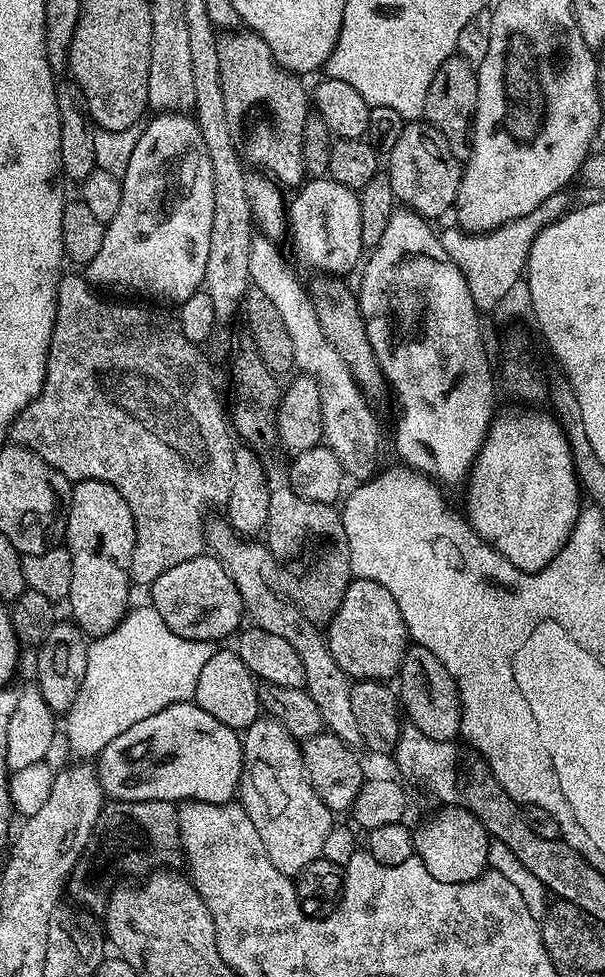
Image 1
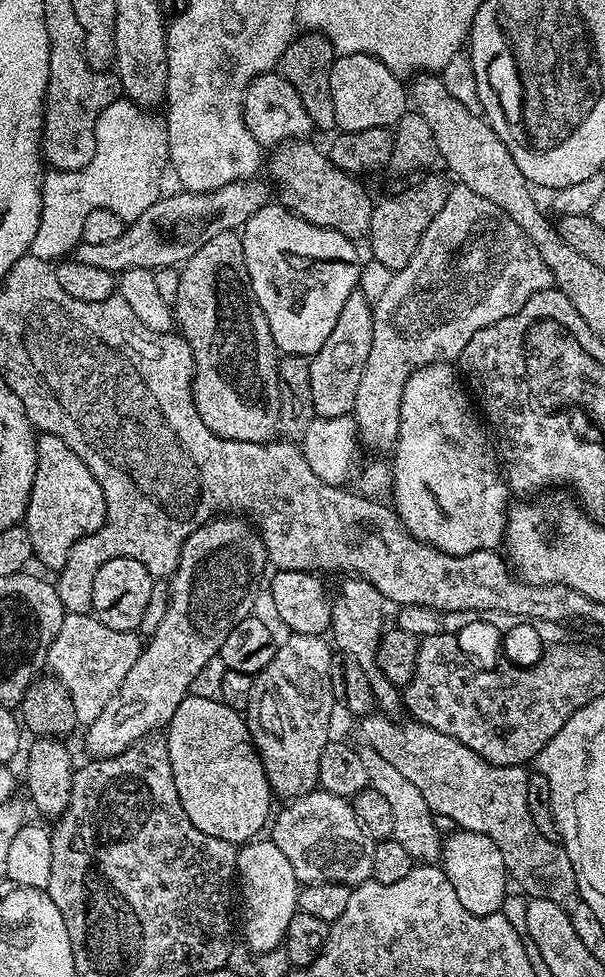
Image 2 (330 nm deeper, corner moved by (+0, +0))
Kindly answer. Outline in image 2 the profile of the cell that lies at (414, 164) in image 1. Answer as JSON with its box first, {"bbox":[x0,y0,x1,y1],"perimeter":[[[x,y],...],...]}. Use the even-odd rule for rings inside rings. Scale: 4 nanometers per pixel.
{"bbox":[366,176,450,273],"perimeter":[[[428,176],[421,184],[405,190],[401,196],[392,196],[375,205],[372,209],[370,226],[366,240],[372,243],[371,259],[377,260],[389,268],[392,273],[401,271],[415,254],[419,240],[437,217],[439,210],[445,205],[450,184],[440,176]]]}

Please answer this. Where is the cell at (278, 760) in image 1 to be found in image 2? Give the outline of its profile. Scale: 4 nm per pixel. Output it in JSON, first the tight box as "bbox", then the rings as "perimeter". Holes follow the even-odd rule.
{"bbox":[246,634,338,798],"perimeter":[[[295,634],[287,637],[285,644],[276,649],[274,658],[261,672],[252,676],[252,689],[246,719],[248,732],[252,736],[260,761],[264,763],[264,773],[268,775],[268,785],[277,797],[293,798],[307,794],[319,785],[318,758],[322,758],[322,746],[330,739],[332,711],[338,708],[338,692],[332,689],[332,652],[334,648],[324,636]]]}

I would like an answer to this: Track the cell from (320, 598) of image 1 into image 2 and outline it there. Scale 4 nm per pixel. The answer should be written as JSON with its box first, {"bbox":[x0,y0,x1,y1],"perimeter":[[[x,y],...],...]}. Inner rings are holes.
{"bbox":[174,231,280,443],"perimeter":[[[239,231],[214,234],[206,246],[199,248],[182,265],[174,317],[185,342],[190,346],[196,367],[192,374],[192,401],[198,410],[198,418],[202,418],[206,427],[223,440],[269,443],[280,432],[280,362],[266,314],[262,314],[262,306],[258,306],[256,295],[252,292],[252,283],[246,270],[244,242]]]}

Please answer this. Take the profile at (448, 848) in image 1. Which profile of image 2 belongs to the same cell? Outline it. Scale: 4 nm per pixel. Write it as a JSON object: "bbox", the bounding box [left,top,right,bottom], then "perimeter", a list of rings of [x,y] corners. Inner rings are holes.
{"bbox":[441,829,510,916],"perimeter":[[[457,829],[447,835],[441,849],[441,865],[451,886],[458,897],[458,902],[475,916],[501,911],[505,897],[508,895],[510,880],[505,870],[502,852],[490,838],[481,832]]]}

